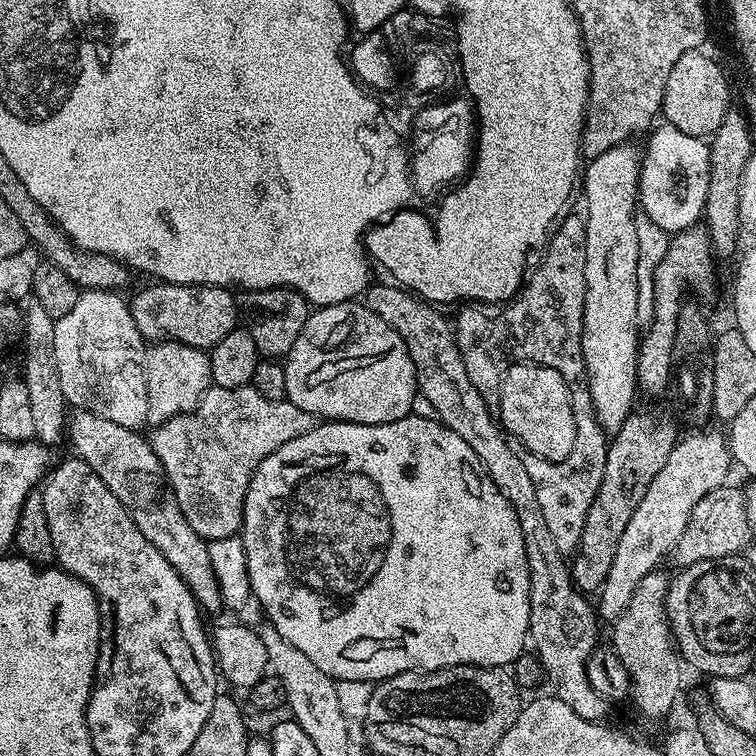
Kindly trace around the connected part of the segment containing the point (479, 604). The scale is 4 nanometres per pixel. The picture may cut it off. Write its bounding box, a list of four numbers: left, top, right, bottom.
[238,414,530,682]

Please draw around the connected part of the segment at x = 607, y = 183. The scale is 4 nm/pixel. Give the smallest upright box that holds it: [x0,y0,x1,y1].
[582,143,642,434]

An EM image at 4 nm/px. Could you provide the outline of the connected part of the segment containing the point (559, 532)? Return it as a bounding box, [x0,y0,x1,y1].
[532,448,602,554]

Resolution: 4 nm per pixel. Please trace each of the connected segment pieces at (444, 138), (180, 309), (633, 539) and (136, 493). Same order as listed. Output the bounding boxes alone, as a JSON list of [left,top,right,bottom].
[[356,120,476,285],[128,284,238,350],[598,431,733,622],[66,410,225,613]]

